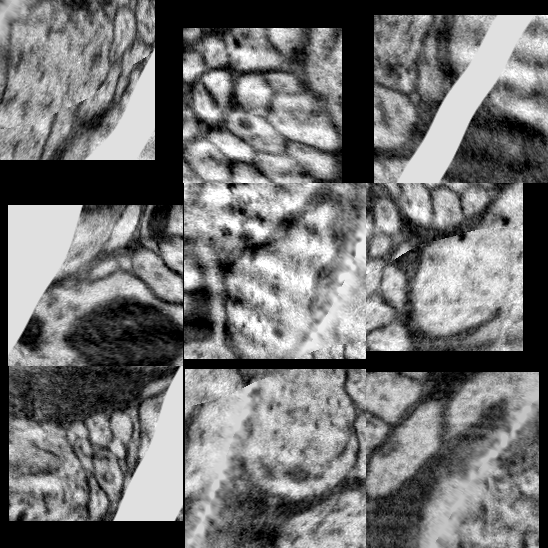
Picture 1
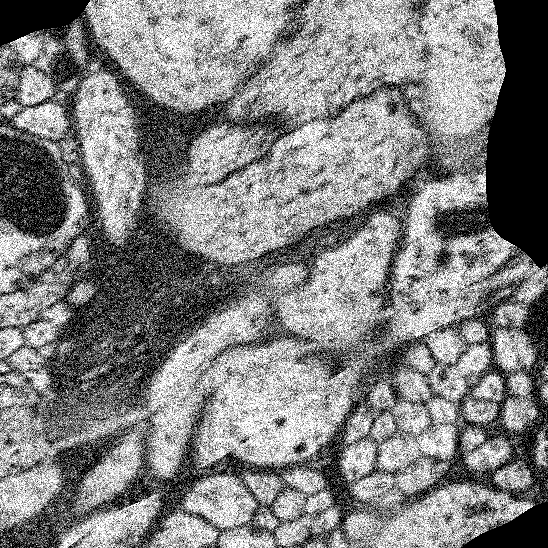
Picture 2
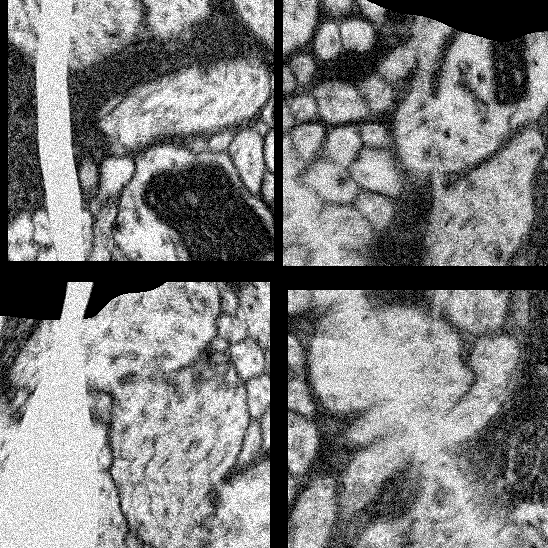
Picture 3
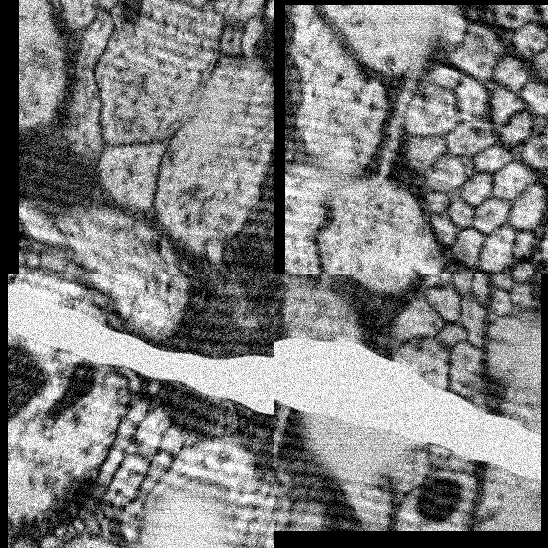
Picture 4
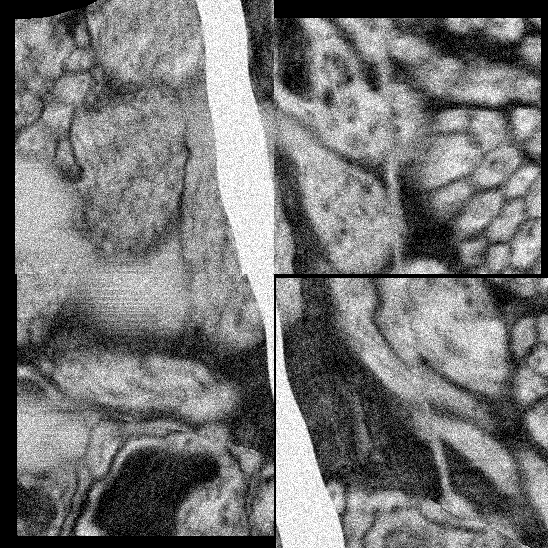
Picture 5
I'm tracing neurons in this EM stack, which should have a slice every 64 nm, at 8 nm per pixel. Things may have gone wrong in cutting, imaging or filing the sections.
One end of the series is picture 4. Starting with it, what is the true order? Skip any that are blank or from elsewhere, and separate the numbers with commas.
4, 1, 5, 3, 2

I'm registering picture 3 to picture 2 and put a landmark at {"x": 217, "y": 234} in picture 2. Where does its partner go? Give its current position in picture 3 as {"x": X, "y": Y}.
{"x": 28, "y": 17}

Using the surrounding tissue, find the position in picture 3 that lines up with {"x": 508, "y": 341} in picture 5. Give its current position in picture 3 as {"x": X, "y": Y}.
{"x": 310, "y": 356}

